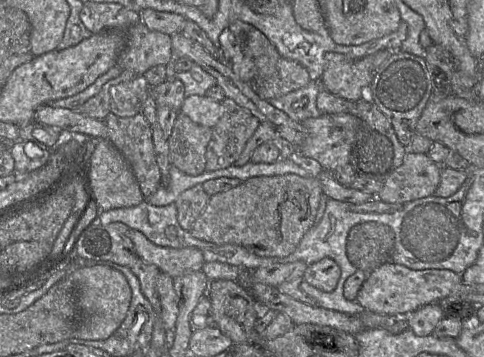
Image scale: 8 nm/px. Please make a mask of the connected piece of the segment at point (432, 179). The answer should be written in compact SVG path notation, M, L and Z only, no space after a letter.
M408 151L404 161L385 181L376 197L392 204L405 204L434 195L439 183L442 165L435 163L427 154Z

